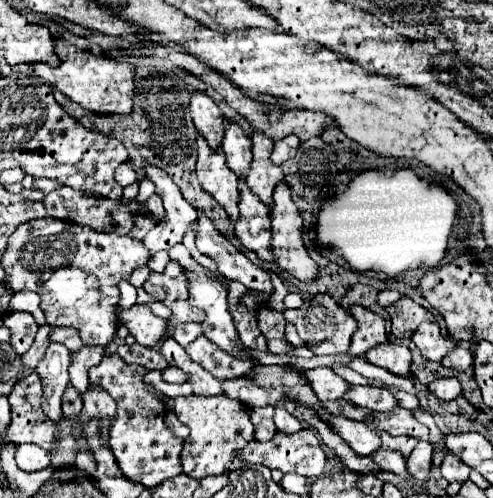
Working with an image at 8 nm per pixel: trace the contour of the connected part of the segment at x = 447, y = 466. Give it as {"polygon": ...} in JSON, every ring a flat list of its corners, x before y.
{"polygon":[[446,454,444,462,442,462,442,476,448,482,466,482,470,470,472,468,468,468,468,464,456,460,456,456,452,456,452,454]]}

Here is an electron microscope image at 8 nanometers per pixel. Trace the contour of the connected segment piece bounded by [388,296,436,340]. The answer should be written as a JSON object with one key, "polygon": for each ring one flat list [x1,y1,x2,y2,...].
{"polygon":[[402,296,396,304,392,304,388,314,392,320,392,336,404,340,408,340,422,322,436,322,436,318,424,306,416,304,408,296]]}

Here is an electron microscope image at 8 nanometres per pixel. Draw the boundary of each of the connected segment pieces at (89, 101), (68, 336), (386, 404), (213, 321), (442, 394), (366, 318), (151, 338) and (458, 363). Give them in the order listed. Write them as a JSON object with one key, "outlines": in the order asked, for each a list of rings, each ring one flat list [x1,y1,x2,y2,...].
{"outlines":[[[84,52,82,56,76,54,74,60,62,60,60,66,48,66,48,64,34,64,34,72,44,78,48,84,56,86,64,96,68,96,72,102,80,104,82,108,96,112,96,114,128,114,132,110,132,96,134,96,134,68,126,62,116,62,106,56,86,56,90,52]],[[72,326,52,330,50,340,52,340,52,342,60,342,60,344,64,344,64,346,66,346,68,350,72,350,72,352,78,352,78,350,84,346,84,342,80,340,76,328,72,328]],[[356,386,344,398,374,412,388,412,398,406,398,400,392,396,392,392,378,386]],[[186,272,190,284,188,284,188,292,190,292,190,304,192,306,198,306,206,312,206,320,202,322,202,330,204,330,204,336,214,342,216,346,220,346,224,352,228,352,230,356,238,358,238,360,246,360,246,362,252,362,254,366,262,366,260,360,252,358,246,350,246,346,242,344,240,336,238,336,238,330,236,330,236,324,230,316,230,310,228,310,228,298,226,298,226,288,218,282,218,280,212,280,208,278,206,274,190,274]],[[436,378,434,382,428,384,428,390,442,400,454,400,456,396,462,394,458,378]],[[358,304,352,306,350,312,358,320,358,330,352,336,352,346,350,346,348,354,352,354,352,356,364,356,364,352,368,348,372,348,372,346,382,344,382,342,388,340,386,330,384,330,386,320,380,314,372,312,372,310,364,308,364,306,358,306]],[[116,304,116,316,122,326,130,330,130,334,136,338,142,346,156,346,164,340,164,320,154,316,148,304,134,304,130,308,124,308]],[[456,348,452,352,448,352,442,360,444,366,448,368,454,368,454,370,460,370,460,372,466,372,472,368,472,354,464,348]]]}

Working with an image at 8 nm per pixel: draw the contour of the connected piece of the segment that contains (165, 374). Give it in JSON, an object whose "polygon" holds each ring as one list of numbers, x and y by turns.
{"polygon":[[166,366,166,368,162,370,162,378,164,378,166,382,178,382,178,384,188,380,188,376,184,374,184,370,178,368,178,366]]}

